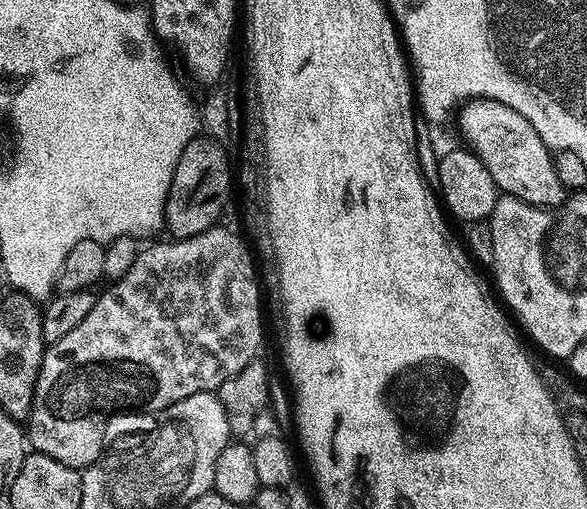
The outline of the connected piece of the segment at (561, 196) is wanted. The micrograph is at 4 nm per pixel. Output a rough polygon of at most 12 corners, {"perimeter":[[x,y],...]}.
{"perimeter":[[468,100],[466,146],[534,207],[569,192],[551,148],[509,105]]}

